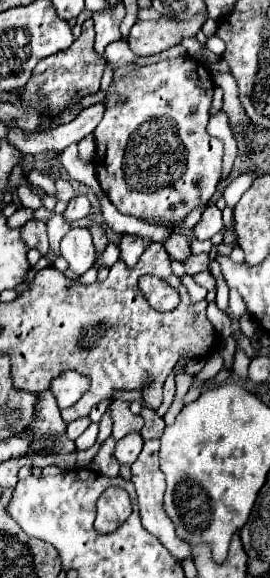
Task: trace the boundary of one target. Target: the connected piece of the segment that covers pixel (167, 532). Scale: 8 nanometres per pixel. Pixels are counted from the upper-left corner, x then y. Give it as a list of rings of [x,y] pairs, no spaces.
[[[150,439],[150,441],[146,441],[142,453],[138,455],[138,459],[136,459],[134,465],[132,465],[132,481],[134,481],[134,485],[136,485],[136,493],[138,493],[140,519],[142,519],[142,525],[144,525],[152,535],[156,535],[156,537],[162,541],[162,545],[172,553],[174,559],[178,559],[178,561],[192,559],[192,545],[186,545],[186,541],[182,541],[182,539],[176,535],[174,523],[166,517],[166,511],[162,509],[164,473],[160,471],[160,465],[158,465],[158,451],[160,451],[160,441],[158,441],[158,439]]]

